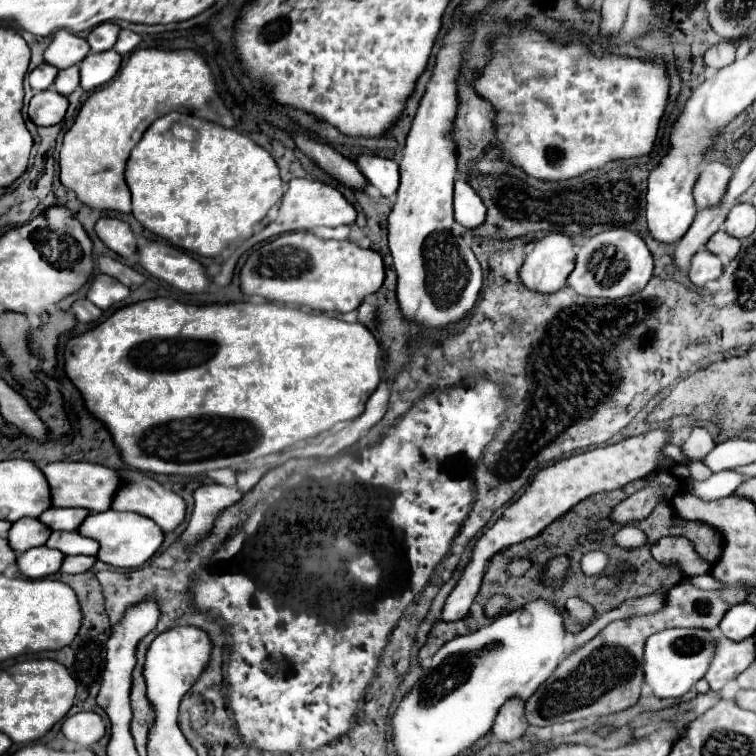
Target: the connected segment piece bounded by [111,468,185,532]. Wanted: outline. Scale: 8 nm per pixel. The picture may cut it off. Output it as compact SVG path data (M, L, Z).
M119 470L119 476L121 476L121 484L113 496L113 502L111 502L111 508L113 510L129 510L129 512L139 512L147 518L151 518L155 524L161 526L163 532L171 532L173 528L177 528L183 518L185 518L185 500L175 494L171 488L159 484L157 480L153 480L151 476L147 476L145 472L139 472L139 470Z

